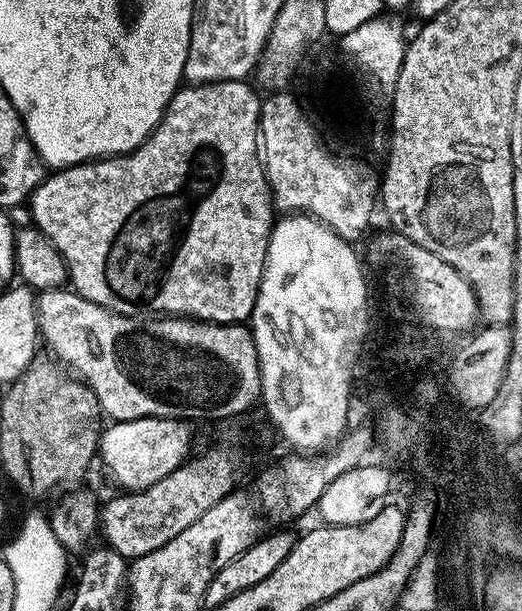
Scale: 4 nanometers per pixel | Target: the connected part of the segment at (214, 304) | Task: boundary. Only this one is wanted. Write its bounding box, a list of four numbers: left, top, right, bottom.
[27,80,275,324]

